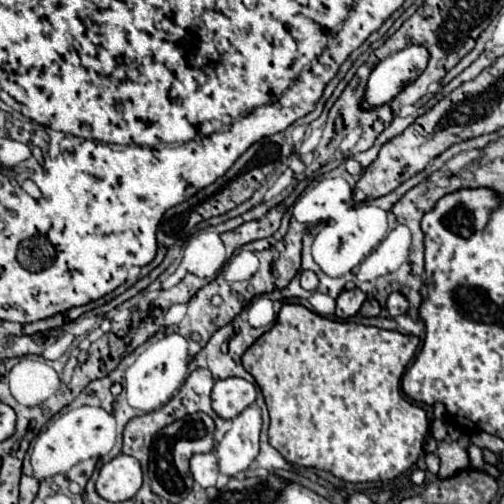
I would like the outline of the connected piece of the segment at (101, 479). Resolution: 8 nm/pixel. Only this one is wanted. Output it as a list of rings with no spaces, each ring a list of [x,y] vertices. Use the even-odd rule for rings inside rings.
[[[118,454],[102,466],[96,480],[96,492],[108,502],[124,502],[134,498],[142,486],[140,462],[132,456]]]

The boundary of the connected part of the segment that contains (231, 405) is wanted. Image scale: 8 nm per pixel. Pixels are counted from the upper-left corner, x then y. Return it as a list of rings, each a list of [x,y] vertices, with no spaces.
[[[242,378],[218,380],[212,390],[212,408],[220,418],[236,418],[256,400],[254,384]]]

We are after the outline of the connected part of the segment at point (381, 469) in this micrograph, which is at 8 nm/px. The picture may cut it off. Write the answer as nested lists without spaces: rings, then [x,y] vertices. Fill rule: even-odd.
[[[284,304],[280,314],[278,314],[278,322],[272,326],[272,330],[262,334],[242,356],[242,366],[246,368],[246,372],[250,372],[254,376],[256,384],[260,386],[260,390],[264,394],[264,400],[266,400],[266,406],[270,412],[270,432],[268,432],[270,446],[274,446],[290,464],[327,471],[338,476],[338,478],[342,478],[344,482],[352,482],[352,484],[394,480],[396,476],[414,468],[416,460],[422,456],[426,440],[430,436],[430,424],[428,424],[426,410],[422,406],[410,402],[402,394],[400,380],[402,380],[402,374],[404,374],[408,362],[414,358],[418,344],[420,344],[418,336],[412,336],[412,334],[400,334],[394,330],[384,330],[384,328],[364,326],[364,324],[354,324],[354,322],[334,322],[334,320],[328,320],[324,316],[310,312],[304,306]]]

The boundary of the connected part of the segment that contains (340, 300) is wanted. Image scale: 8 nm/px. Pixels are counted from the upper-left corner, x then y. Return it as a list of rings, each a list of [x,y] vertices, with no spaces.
[[[358,288],[354,290],[344,290],[338,298],[336,298],[336,316],[340,320],[346,320],[346,318],[352,318],[354,314],[358,314],[358,310],[362,308],[366,300],[366,294]]]

